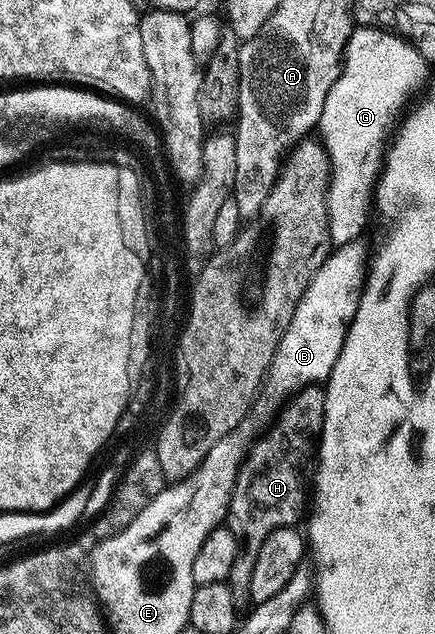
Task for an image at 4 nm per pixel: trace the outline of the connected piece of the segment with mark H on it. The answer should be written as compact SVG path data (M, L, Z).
M316 384L305 386L292 395L267 433L248 451L240 466L226 519L226 528L240 546L240 555L234 560L234 568L230 568L227 581L238 608L249 605L251 573L254 572L255 557L266 536L276 528L295 527L299 518L301 521L305 517L306 499L310 494L310 467L323 429L324 390Z

